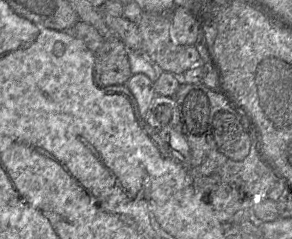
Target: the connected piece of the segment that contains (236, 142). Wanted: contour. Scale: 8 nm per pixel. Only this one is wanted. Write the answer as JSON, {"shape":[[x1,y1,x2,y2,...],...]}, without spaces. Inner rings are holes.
{"shape":[[202,82,182,83,173,98,190,148,189,173,193,186,214,208,221,223,231,222,237,211,253,209,267,199,275,181,258,155,262,134,254,119,243,119,218,90,210,89]]}

